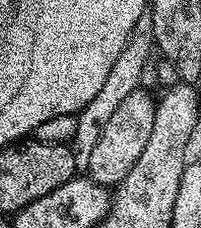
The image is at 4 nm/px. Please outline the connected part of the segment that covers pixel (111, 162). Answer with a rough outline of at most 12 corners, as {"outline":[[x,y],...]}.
{"outline":[[130,93],[106,122],[87,174],[120,185],[150,141],[155,98]]}

